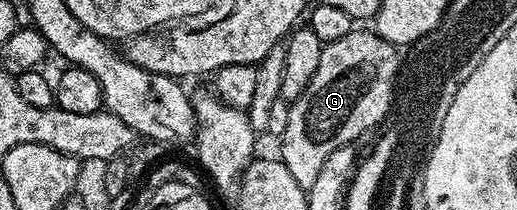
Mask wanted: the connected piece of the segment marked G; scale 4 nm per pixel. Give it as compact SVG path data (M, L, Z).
M354 29L339 41L325 43L322 57L318 61L318 70L314 77L310 77L310 85L306 85L306 89L298 98L291 100L286 129L279 140L281 143L278 158L286 165L286 169L290 169L290 174L300 187L307 189L313 185L318 171L330 153L348 144L355 144L355 139L366 134L375 123L375 127L383 124L390 109L392 91L395 90L395 79L401 64L402 59L397 48L372 29Z

